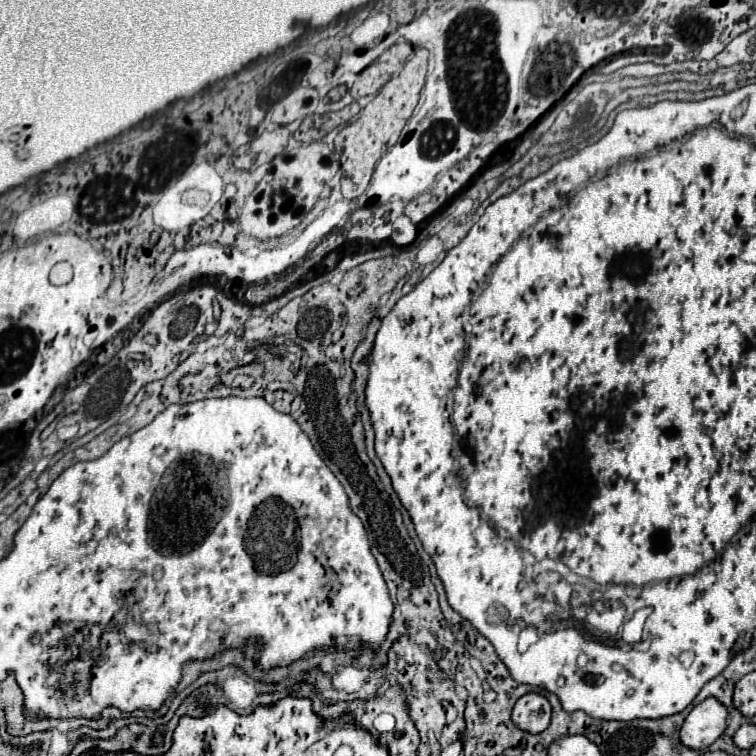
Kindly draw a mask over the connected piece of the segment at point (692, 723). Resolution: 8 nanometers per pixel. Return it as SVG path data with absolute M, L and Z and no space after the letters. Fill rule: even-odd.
M706 698L686 716L680 728L682 744L692 750L702 750L710 746L716 738L722 736L726 728L726 718L726 708L716 698Z

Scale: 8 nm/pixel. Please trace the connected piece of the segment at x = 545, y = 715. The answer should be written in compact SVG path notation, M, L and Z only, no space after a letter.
M542 694L522 696L512 710L512 722L530 734L544 732L550 724L550 702Z

